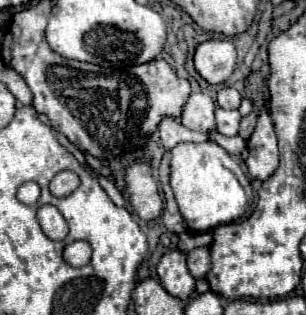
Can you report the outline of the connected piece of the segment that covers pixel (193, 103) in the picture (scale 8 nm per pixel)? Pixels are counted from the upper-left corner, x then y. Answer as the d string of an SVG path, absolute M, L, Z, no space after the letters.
M193 92L183 108L183 126L197 130L197 132L213 132L217 130L217 122L215 122L215 102L211 96L203 94L203 92Z

